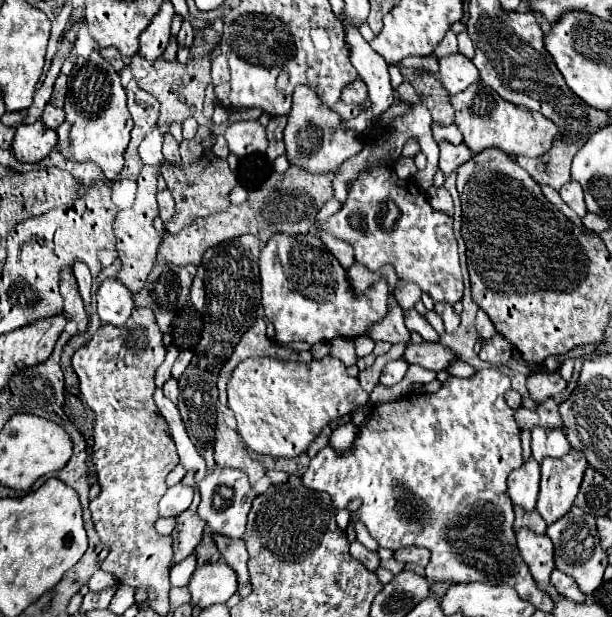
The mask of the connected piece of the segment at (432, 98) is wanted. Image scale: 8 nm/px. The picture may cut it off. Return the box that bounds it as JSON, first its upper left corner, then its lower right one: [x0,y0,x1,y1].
[401,68,455,126]

